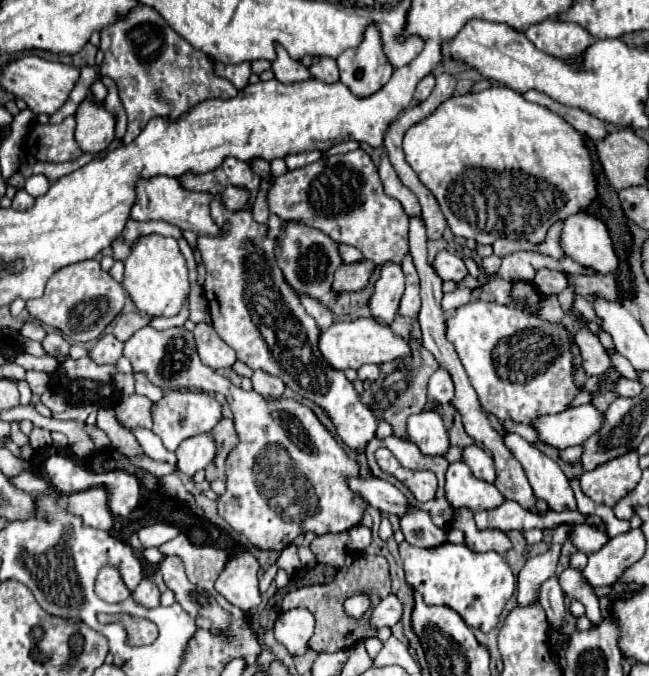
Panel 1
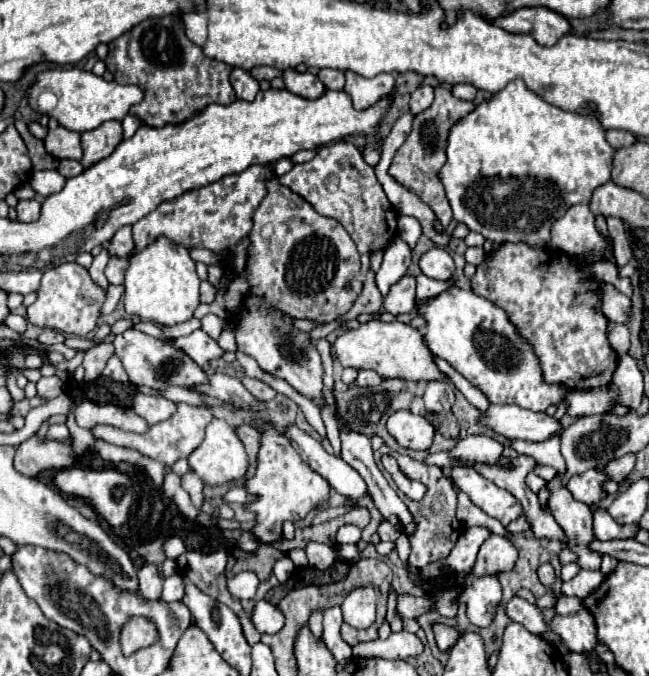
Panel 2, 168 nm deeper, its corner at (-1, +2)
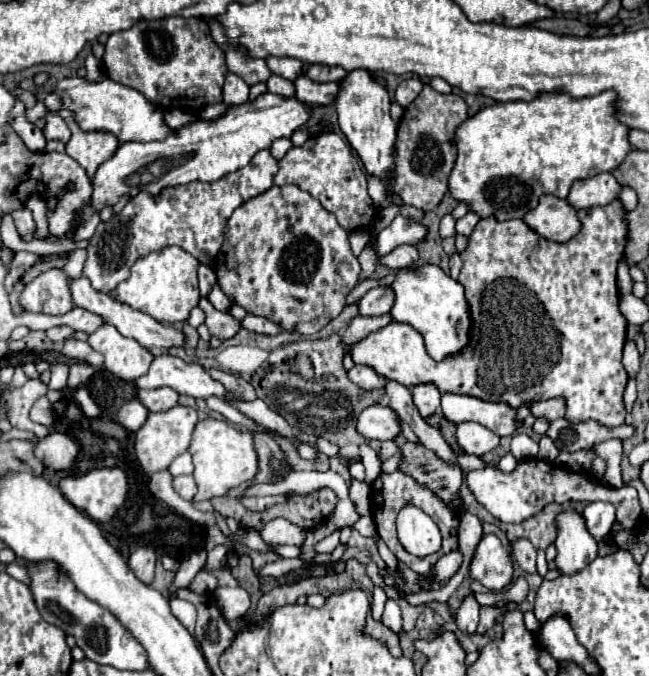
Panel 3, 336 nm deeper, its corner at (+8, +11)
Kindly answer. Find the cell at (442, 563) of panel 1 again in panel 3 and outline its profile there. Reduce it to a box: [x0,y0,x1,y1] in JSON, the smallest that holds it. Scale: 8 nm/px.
[457,592,479,634]

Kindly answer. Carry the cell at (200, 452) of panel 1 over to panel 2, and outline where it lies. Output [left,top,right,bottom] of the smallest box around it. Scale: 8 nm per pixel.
[188,419,248,485]

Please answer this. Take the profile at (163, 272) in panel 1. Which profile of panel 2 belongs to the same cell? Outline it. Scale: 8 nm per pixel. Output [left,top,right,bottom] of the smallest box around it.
[124,237,200,325]

